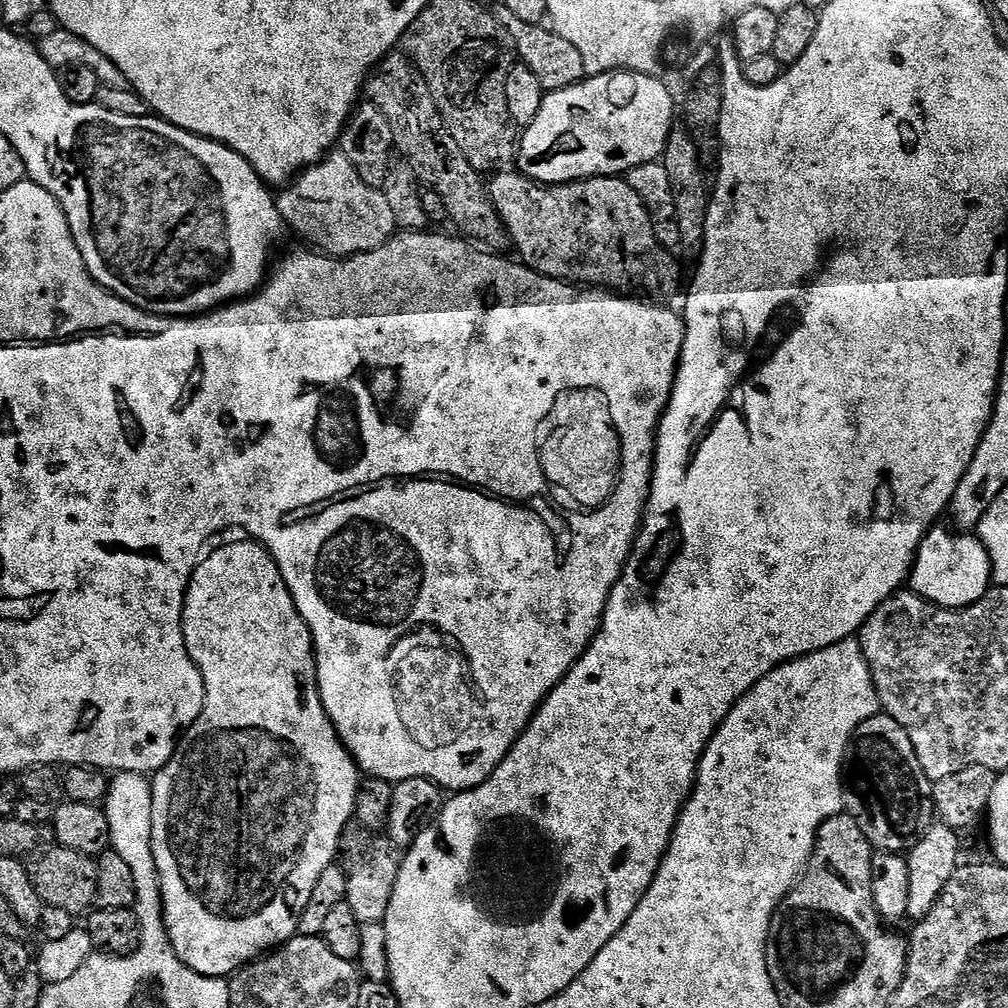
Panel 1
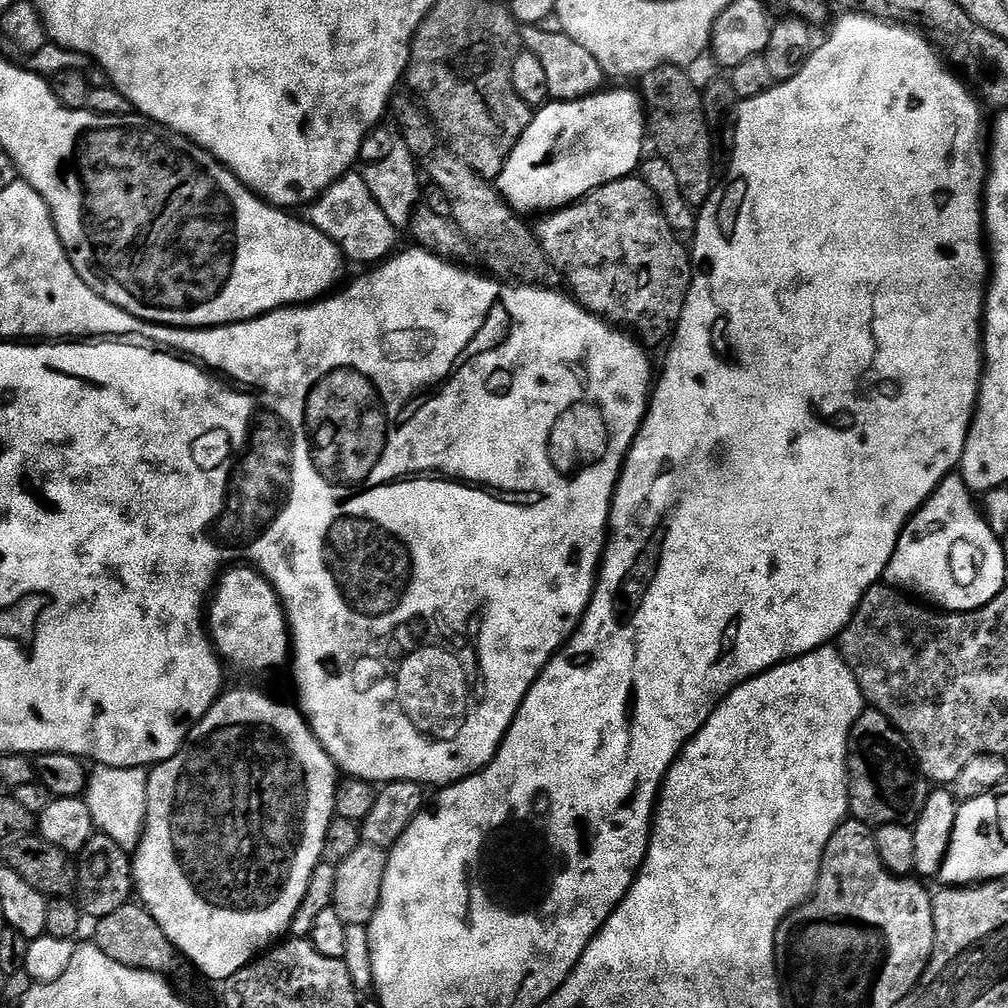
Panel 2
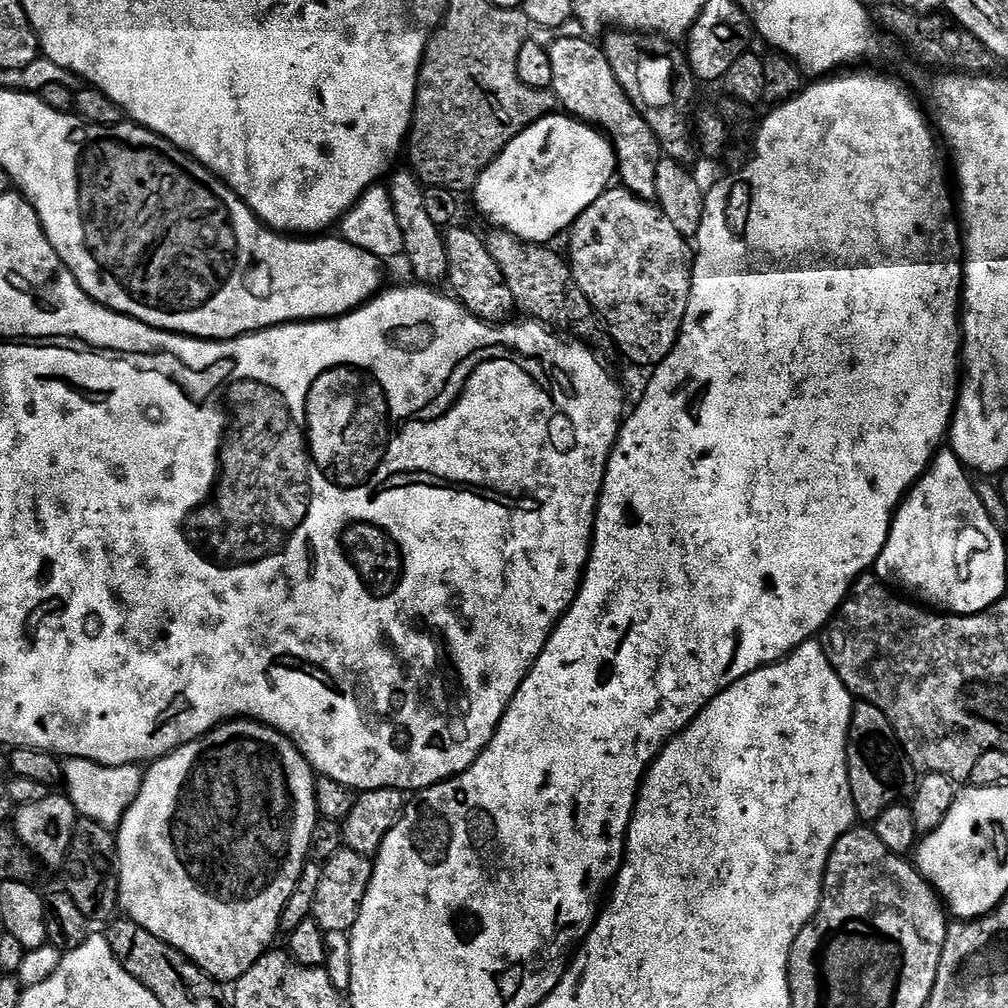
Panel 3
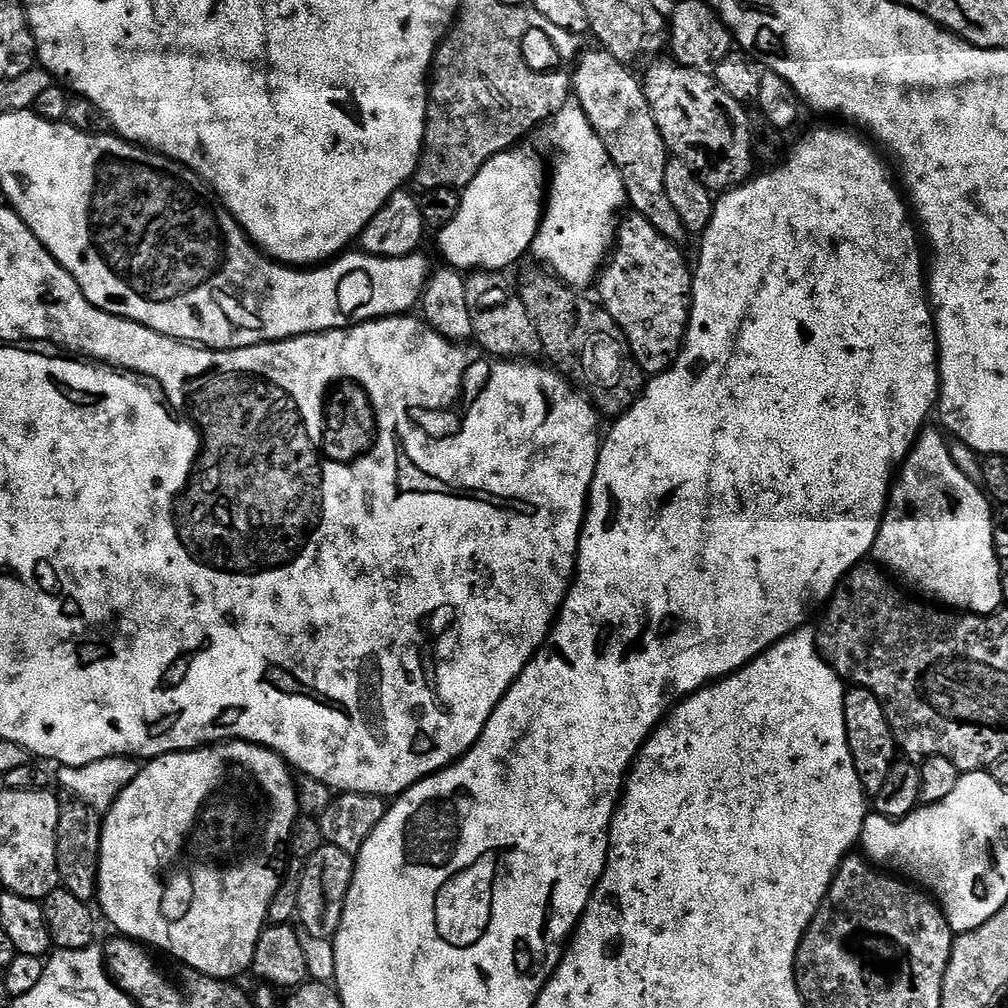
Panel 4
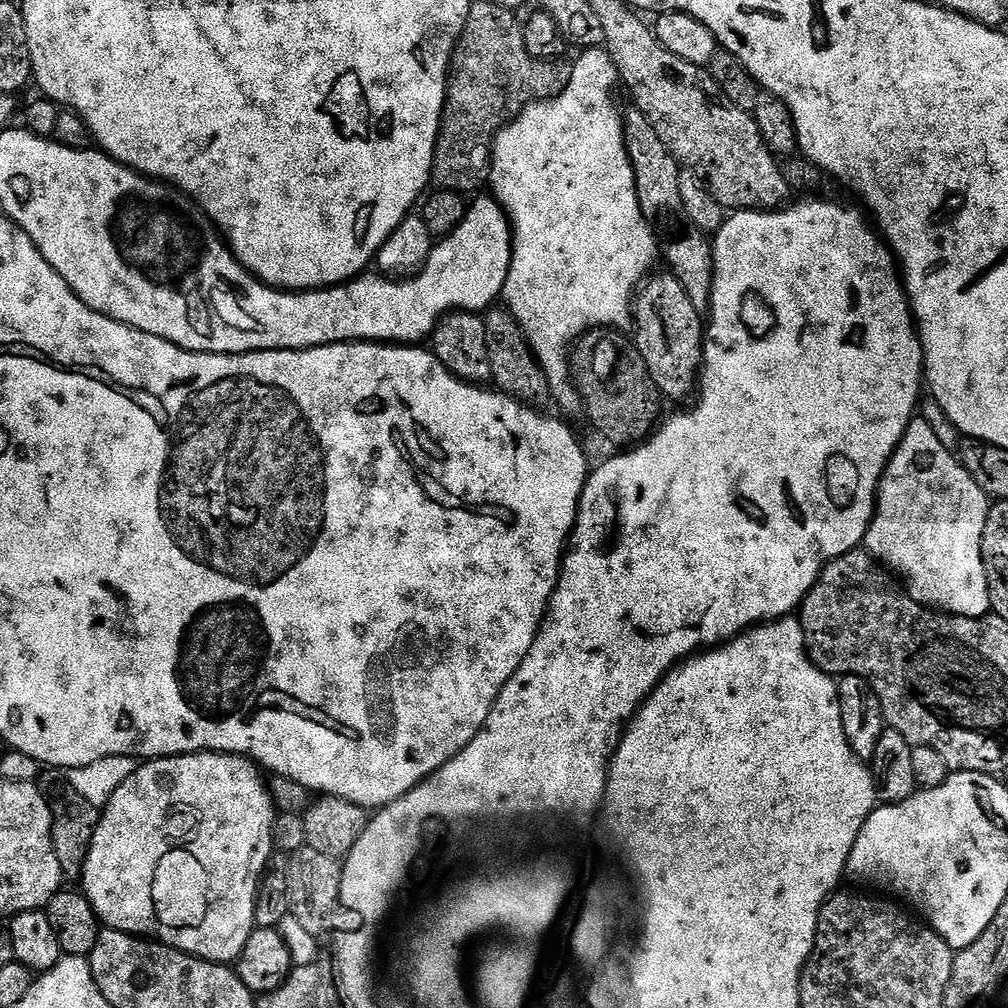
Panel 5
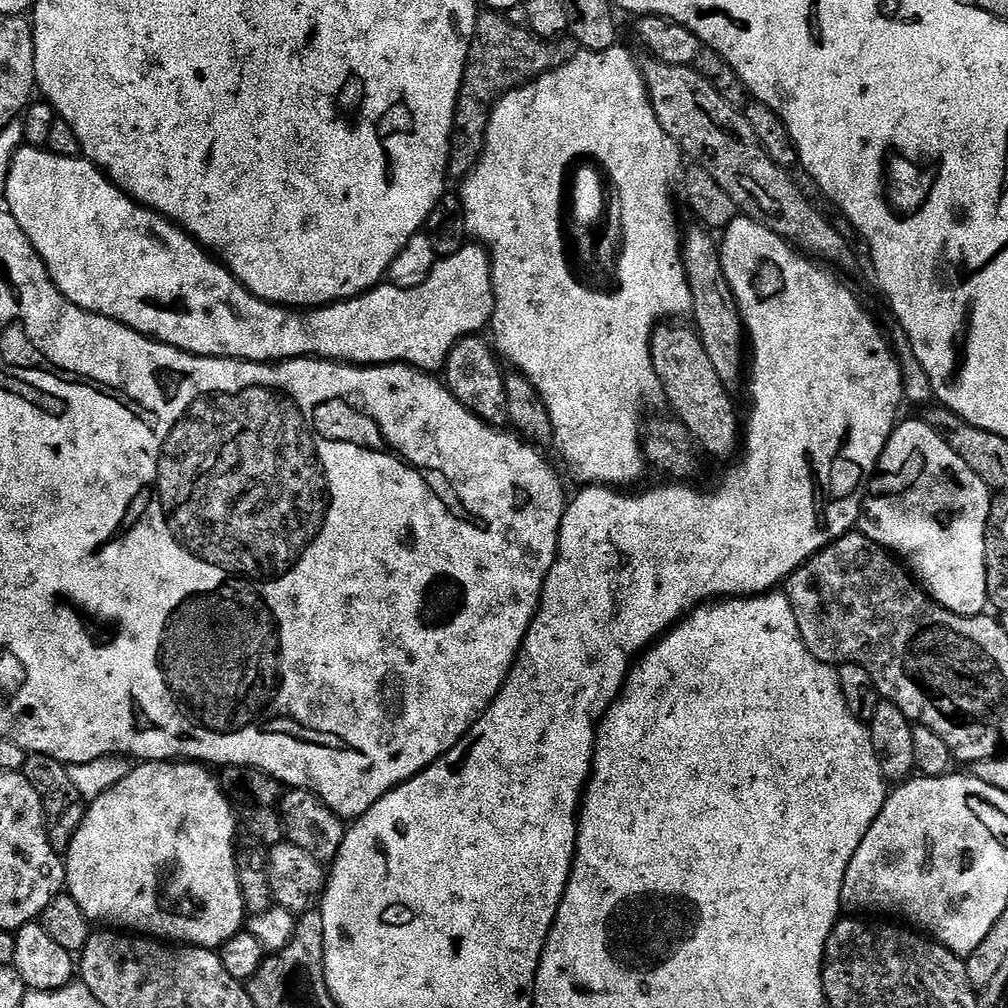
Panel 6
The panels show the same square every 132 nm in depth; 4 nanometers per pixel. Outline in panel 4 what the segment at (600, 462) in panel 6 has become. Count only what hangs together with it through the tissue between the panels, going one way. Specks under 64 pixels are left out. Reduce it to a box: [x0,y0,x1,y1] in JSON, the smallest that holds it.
[530,102,628,290]

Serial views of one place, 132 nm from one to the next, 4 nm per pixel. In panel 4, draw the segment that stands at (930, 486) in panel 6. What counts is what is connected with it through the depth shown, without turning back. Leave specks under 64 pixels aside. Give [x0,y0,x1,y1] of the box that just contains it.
[874,432,1006,616]

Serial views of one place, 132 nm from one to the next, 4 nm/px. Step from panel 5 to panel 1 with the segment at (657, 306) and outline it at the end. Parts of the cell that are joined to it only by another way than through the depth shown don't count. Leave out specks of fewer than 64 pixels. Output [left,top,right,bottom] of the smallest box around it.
[487,170,680,297]

